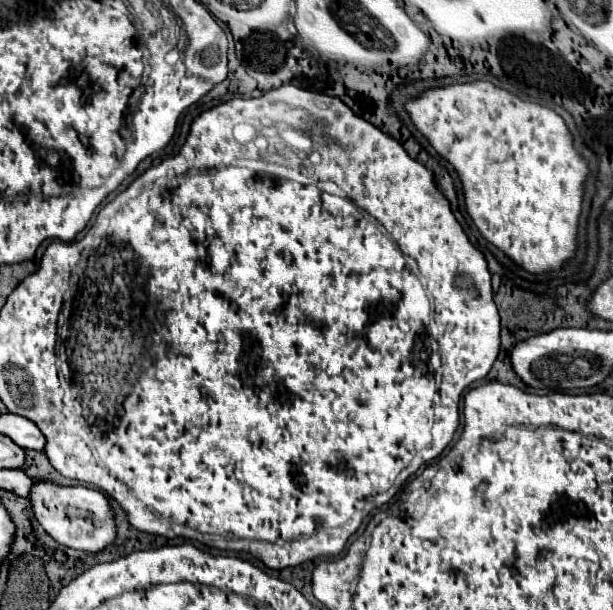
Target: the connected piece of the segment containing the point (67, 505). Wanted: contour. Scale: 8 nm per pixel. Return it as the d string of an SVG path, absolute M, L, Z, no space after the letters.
M38 481L30 495L30 503L38 523L46 529L46 533L56 539L60 545L86 551L100 553L108 545L116 541L116 519L114 509L110 507L106 495L98 489L88 487L60 487L50 481Z

